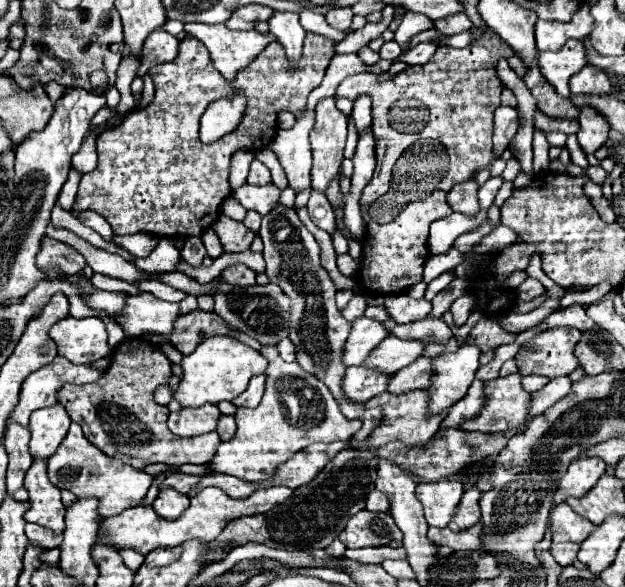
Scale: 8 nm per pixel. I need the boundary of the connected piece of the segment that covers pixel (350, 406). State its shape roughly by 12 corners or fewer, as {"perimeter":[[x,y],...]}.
{"perimeter":[[296,210],[262,218],[266,276],[292,300],[298,364],[330,388],[352,444],[382,410],[346,400],[336,286]]}

